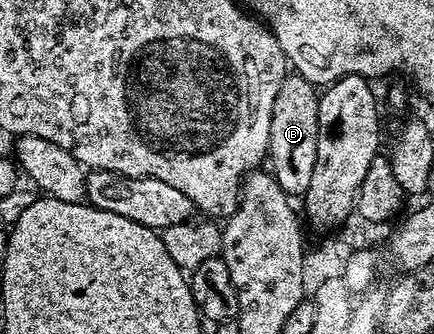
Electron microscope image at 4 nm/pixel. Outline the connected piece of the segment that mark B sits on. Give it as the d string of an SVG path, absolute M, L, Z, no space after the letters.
M299 75L284 78L282 87L274 99L274 115L270 119L270 143L268 157L270 172L282 191L289 195L302 195L310 187L314 175L314 163L318 155L318 103L317 86Z

